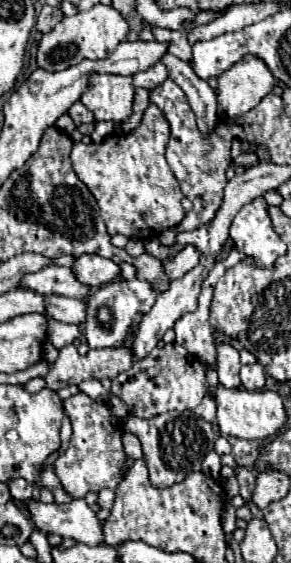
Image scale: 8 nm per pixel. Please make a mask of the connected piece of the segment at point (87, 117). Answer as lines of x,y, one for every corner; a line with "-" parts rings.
75,102
75,104
67,110
67,114
73,118
75,126
81,126
81,124
85,124
85,122
95,122
95,120
93,120
93,114
89,114
89,110
85,110
85,106
81,106
81,102

